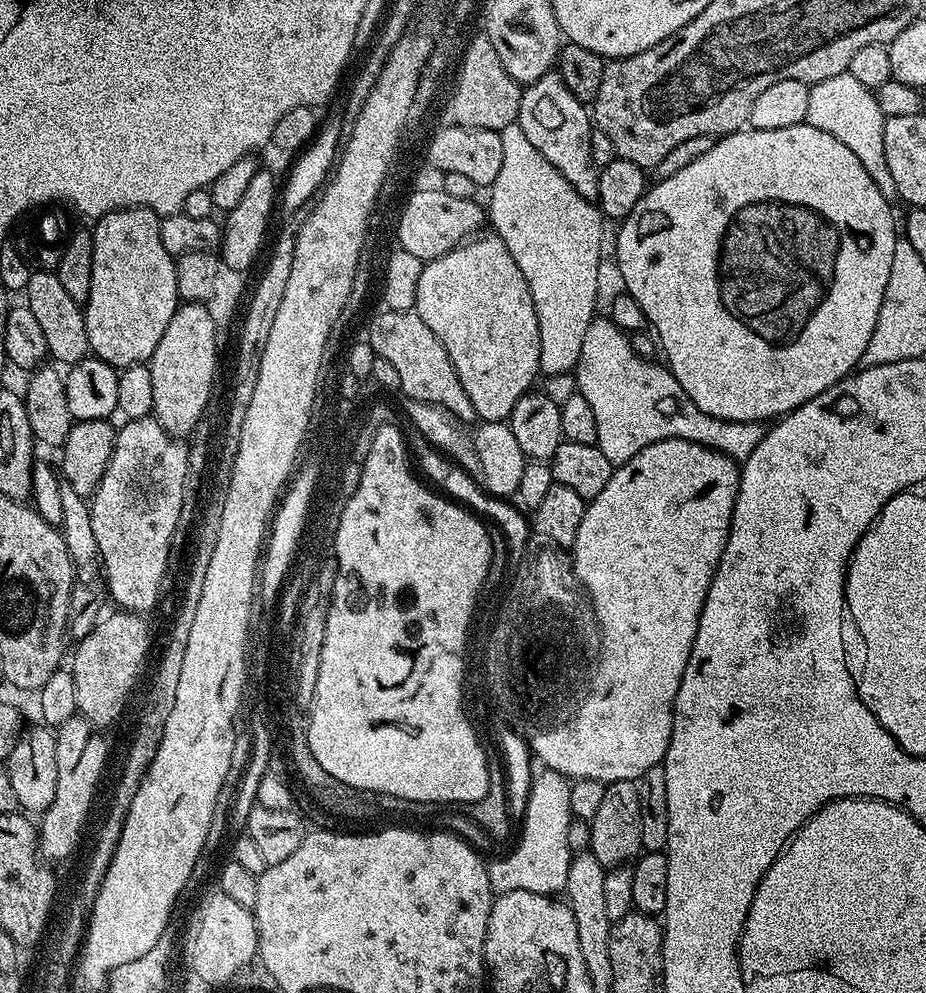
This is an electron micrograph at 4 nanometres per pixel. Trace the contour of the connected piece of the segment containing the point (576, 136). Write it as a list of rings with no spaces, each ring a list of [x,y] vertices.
[[[553,70],[527,85],[520,93],[519,126],[522,134],[530,141],[530,146],[578,190],[587,200],[595,201],[598,194],[598,178],[600,169],[594,158],[590,158],[590,138],[594,131],[594,121],[586,107],[585,101],[574,98],[570,90],[566,90],[566,82],[562,82],[559,71]]]

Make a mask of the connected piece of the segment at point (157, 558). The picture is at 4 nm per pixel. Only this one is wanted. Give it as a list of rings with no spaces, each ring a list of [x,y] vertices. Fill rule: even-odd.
[[[143,416],[141,420],[125,419],[123,423],[119,425],[106,474],[98,484],[98,490],[90,497],[90,505],[102,576],[108,579],[107,595],[111,599],[123,600],[133,610],[152,603],[160,575],[169,571],[165,555],[173,551],[172,535],[185,511],[182,488],[187,476],[189,445],[169,436],[152,416]]]

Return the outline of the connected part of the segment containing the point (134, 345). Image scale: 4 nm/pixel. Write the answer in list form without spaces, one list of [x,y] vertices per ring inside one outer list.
[[[118,208],[110,214],[99,217],[95,221],[96,228],[91,229],[92,245],[94,246],[94,270],[90,278],[90,294],[82,308],[85,316],[86,338],[89,339],[91,355],[97,360],[106,361],[107,364],[111,364],[117,370],[123,370],[129,368],[132,364],[142,364],[151,360],[162,334],[166,334],[166,326],[170,326],[170,318],[174,318],[177,307],[181,303],[178,294],[178,282],[176,281],[176,260],[162,244],[160,222],[161,217],[156,215],[153,208]]]

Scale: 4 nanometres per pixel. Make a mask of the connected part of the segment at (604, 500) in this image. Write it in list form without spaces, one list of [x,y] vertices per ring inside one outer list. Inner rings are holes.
[[[663,440],[638,450],[638,454],[630,458],[630,462],[619,465],[613,471],[610,482],[602,486],[602,494],[587,501],[582,526],[578,526],[578,538],[570,549],[570,565],[571,570],[576,573],[577,580],[581,584],[587,582],[588,587],[592,588],[592,596],[598,601],[596,606],[600,608],[600,625],[606,646],[602,650],[600,680],[594,682],[594,698],[590,702],[588,716],[580,719],[573,729],[567,729],[565,733],[550,734],[543,739],[539,744],[538,754],[539,763],[543,767],[553,768],[558,774],[572,780],[600,780],[607,786],[619,780],[639,781],[640,776],[646,774],[646,770],[650,770],[650,766],[663,761],[672,733],[672,711],[676,691],[682,682],[682,674],[686,670],[694,638],[698,634],[698,622],[702,606],[706,602],[706,594],[710,590],[716,567],[722,558],[722,550],[726,550],[726,538],[730,534],[739,485],[740,468],[737,461],[725,456],[724,453],[689,440]]]

